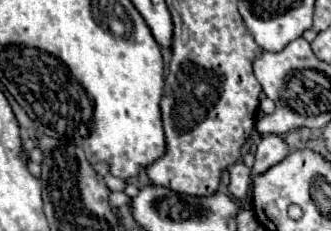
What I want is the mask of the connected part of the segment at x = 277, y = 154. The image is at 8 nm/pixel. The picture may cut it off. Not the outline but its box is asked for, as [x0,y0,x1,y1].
[251,135,289,181]

